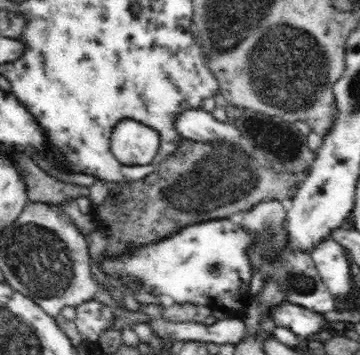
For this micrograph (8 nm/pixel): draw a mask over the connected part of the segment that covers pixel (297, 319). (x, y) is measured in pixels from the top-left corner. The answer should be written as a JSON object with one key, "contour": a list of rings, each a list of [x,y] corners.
{"contour":[[[287,301],[280,304],[280,306],[270,308],[270,320],[278,329],[281,327],[289,328],[301,339],[306,339],[322,330],[325,327],[324,324],[328,322],[323,314]]]}

